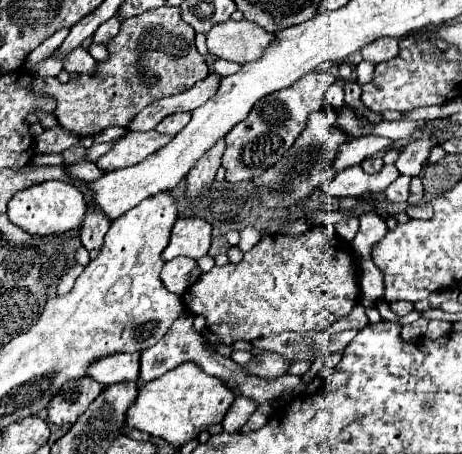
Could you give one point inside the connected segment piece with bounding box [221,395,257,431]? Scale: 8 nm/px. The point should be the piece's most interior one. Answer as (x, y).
(242, 408)

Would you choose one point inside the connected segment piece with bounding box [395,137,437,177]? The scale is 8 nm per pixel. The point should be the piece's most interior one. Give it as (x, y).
(412, 160)

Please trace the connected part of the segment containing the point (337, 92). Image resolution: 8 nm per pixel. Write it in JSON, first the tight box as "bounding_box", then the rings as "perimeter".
{"bounding_box":[325,81,343,109],"perimeter":[[[335,81],[327,89],[327,93],[325,93],[325,105],[331,105],[335,109],[339,109],[343,105],[343,85],[341,85],[341,81]]]}

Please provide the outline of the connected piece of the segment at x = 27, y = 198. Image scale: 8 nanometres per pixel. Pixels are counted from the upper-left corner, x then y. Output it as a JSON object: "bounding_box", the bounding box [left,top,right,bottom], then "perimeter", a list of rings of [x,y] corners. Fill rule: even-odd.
{"bounding_box":[7,181,87,235],"perimeter":[[[45,181],[35,187],[21,189],[11,197],[7,207],[9,221],[33,235],[53,235],[53,233],[65,233],[77,229],[81,227],[85,213],[87,213],[87,205],[81,191],[67,181]]]}

